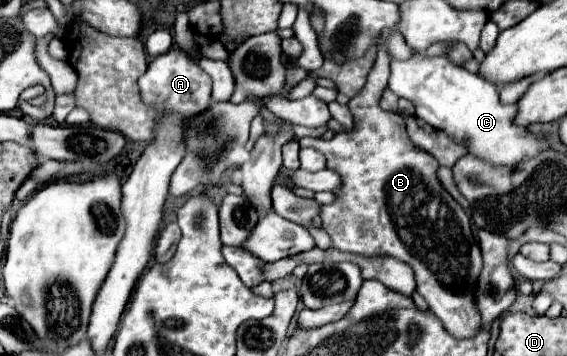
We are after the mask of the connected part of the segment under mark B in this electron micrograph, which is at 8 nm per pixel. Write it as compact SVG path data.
M382 31L382 43L378 43L378 57L368 75L366 85L348 103L356 129L350 133L338 133L332 139L322 139L322 137L298 139L300 145L308 145L322 151L328 161L326 167L338 171L342 177L342 187L336 191L338 199L332 205L322 205L324 231L330 235L332 247L340 251L360 253L360 255L390 255L400 261L406 261L416 273L416 285L418 285L416 291L426 299L430 311L440 319L446 331L454 337L474 337L482 329L482 317L474 297L478 287L478 277L482 271L480 247L472 237L470 217L444 191L444 187L436 179L438 161L426 151L418 149L416 153L416 147L406 135L404 119L380 107L380 97L382 91L386 89L388 75L390 75L390 63L388 63L390 55L386 51L386 35L390 35L390 31Z

